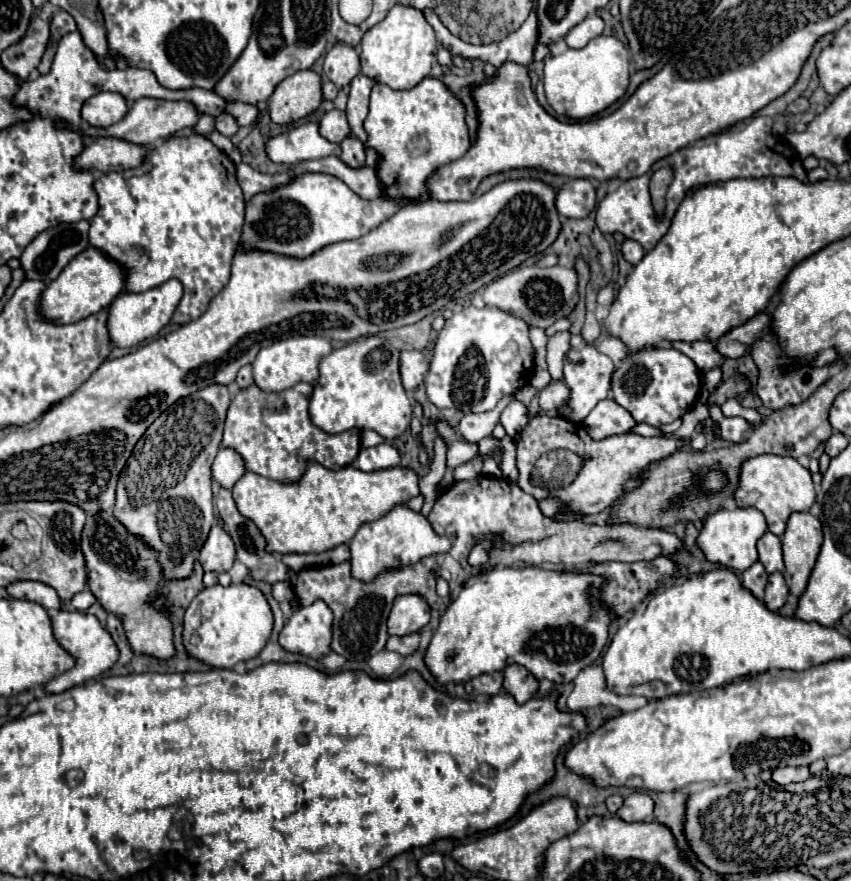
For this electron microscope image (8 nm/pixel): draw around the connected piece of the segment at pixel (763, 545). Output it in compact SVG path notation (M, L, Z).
M766 532L758 540L758 554L760 554L760 562L764 564L764 568L768 570L768 574L772 574L772 572L784 572L782 546L780 546L780 538L778 536L774 536L772 532Z

